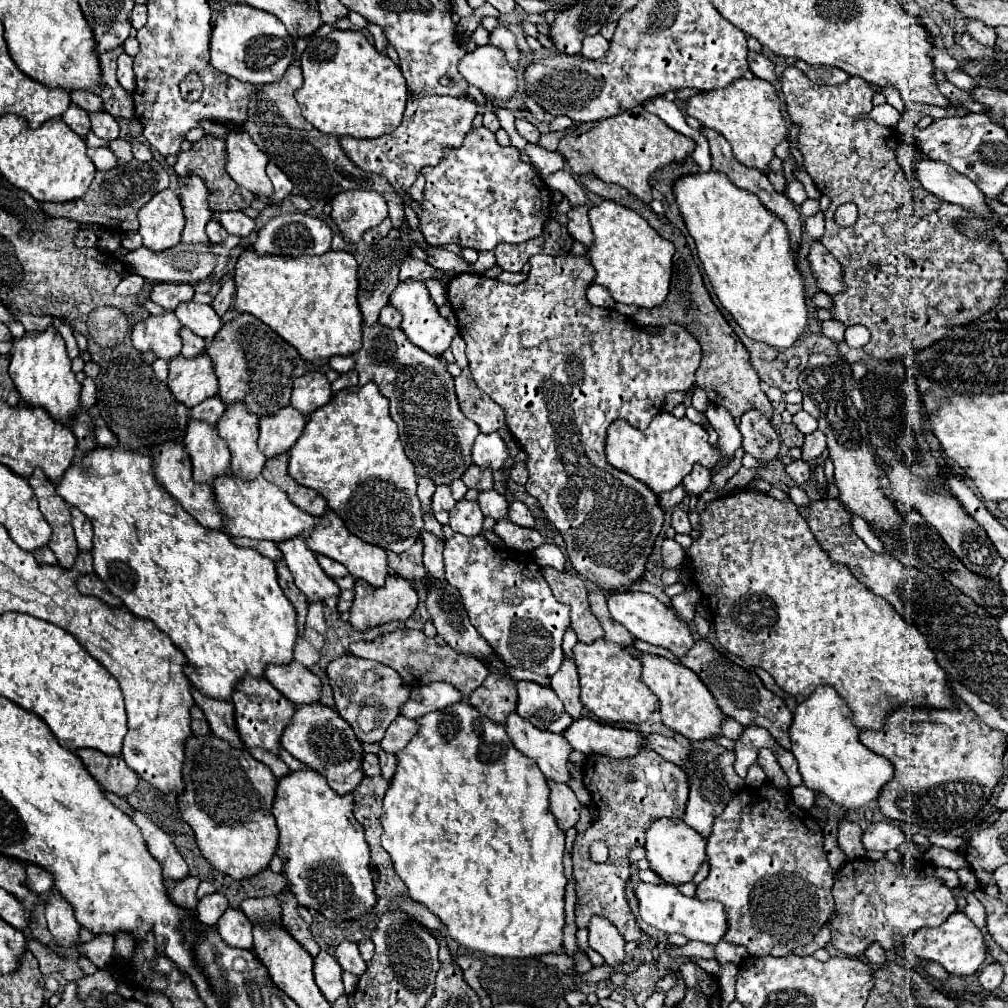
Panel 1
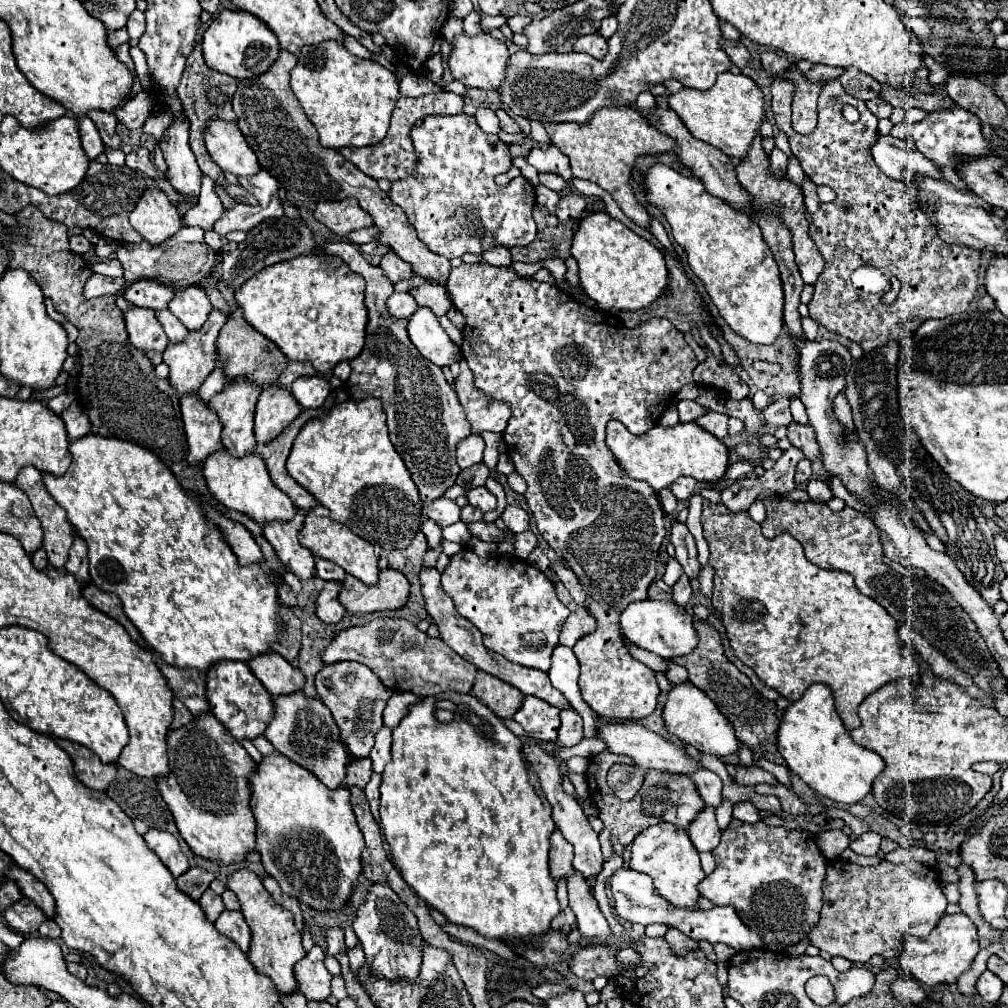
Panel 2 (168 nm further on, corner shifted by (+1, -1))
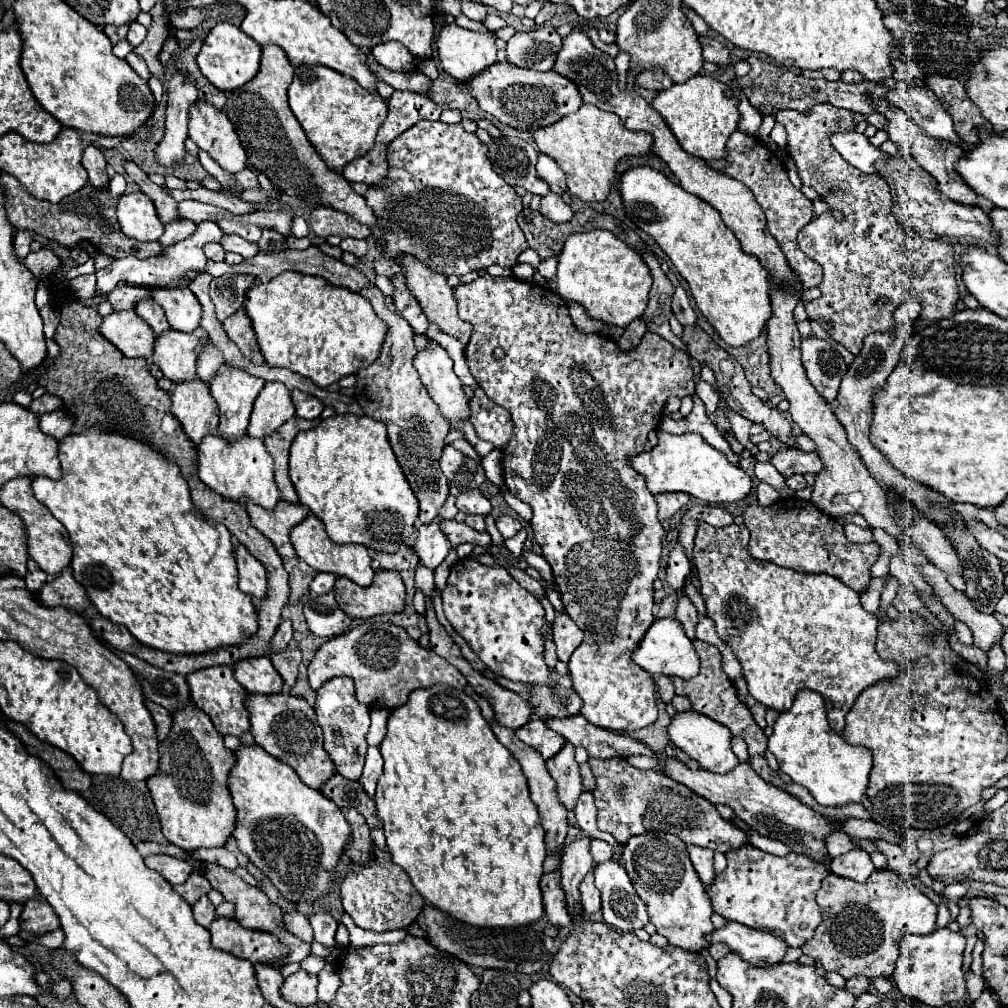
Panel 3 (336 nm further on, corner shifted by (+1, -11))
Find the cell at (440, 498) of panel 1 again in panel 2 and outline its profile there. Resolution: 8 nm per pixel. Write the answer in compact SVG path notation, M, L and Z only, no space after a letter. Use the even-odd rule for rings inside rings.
M445 497L429 503L429 505L423 505L423 515L433 519L441 529L445 529L447 525L453 525L459 521L461 517L461 509L455 501L449 501Z

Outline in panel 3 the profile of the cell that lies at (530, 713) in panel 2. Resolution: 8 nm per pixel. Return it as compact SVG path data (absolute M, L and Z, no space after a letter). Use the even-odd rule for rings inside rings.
M531 719L521 729L517 729L515 735L525 745L537 749L543 755L543 759L553 757L565 743L565 739L561 739L561 735L557 735L553 729L549 729L541 719Z

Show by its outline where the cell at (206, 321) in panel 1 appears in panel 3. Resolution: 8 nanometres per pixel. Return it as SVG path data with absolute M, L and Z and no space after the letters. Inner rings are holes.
M187 287L153 289L153 299L163 307L171 329L191 333L201 321L201 303Z

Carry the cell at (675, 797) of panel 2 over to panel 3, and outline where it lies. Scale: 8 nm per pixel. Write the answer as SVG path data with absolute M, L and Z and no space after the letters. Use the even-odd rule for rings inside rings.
M589 759L589 765L597 779L593 791L597 805L597 827L615 835L621 845L625 845L635 835L647 833L645 823L649 823L651 835L671 833L685 843L709 847L723 853L749 843L747 835L733 823L725 821L717 813L713 803L701 799L699 795L659 771L641 771L631 767L623 759ZM617 785L627 785L627 791L623 795L617 793Z

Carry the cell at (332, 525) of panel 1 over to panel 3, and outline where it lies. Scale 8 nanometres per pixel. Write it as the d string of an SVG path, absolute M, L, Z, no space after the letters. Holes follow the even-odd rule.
M309 515L305 521L301 521L291 531L291 543L293 543L295 551L297 551L297 557L303 559L315 571L333 573L337 577L347 577L353 583L361 585L361 587L369 587L369 583L373 583L375 571L371 567L371 557L367 553L367 547L361 547L361 545L337 545L337 543L333 545L333 541L325 533L325 525L315 515Z

